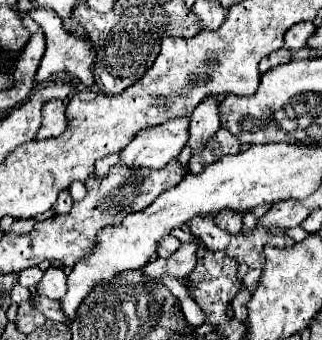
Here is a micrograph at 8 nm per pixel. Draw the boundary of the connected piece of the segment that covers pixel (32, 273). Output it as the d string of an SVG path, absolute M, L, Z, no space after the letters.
M32 266L32 268L26 268L20 272L20 284L24 288L30 288L30 286L36 286L40 280L42 280L42 270L38 266Z

